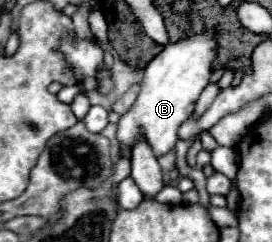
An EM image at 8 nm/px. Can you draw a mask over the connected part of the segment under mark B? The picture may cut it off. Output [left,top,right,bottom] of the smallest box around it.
[117,32,217,156]

